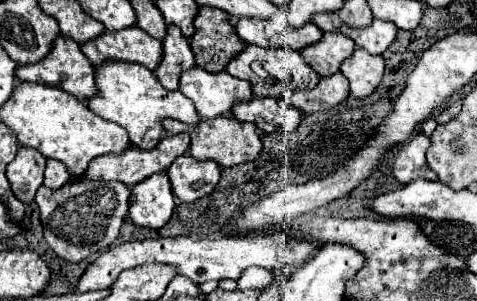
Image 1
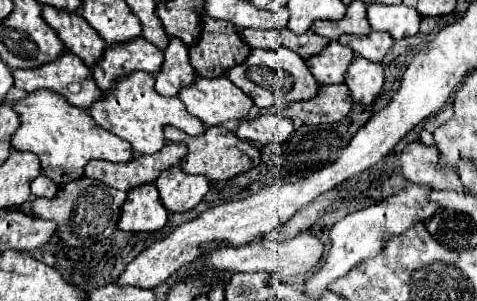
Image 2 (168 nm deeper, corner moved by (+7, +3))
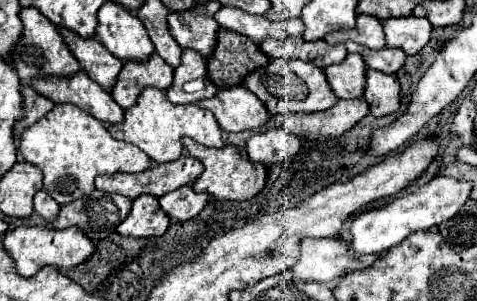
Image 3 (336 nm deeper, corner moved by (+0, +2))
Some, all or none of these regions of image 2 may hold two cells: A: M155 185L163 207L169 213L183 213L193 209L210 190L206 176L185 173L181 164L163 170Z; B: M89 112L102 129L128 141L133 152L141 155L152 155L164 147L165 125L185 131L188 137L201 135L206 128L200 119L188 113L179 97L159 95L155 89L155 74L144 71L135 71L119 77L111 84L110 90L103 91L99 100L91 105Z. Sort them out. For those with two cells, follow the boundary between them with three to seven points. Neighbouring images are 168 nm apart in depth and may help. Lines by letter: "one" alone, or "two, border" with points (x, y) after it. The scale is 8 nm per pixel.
A: one
B: one

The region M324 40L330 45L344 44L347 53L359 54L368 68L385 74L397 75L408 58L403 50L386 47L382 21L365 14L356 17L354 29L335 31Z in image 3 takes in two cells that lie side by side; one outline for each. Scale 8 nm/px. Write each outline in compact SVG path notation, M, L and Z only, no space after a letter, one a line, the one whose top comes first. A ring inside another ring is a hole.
M365 14L356 17L354 29L335 31L325 35L324 40L330 45L344 44L351 40L371 50L381 50L386 47L382 21Z
M349 40L344 43L347 53L359 54L366 62L368 68L380 70L385 74L397 75L397 72L405 65L407 55L400 49L383 47L381 50L371 50L366 46L357 45Z

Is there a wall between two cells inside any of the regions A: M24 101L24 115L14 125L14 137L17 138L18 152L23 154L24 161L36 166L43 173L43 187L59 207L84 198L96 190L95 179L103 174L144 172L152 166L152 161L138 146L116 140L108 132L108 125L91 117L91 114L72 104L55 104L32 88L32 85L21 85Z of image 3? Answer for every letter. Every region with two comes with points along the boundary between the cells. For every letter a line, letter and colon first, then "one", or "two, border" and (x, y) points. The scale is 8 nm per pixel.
A: two, border (55, 104), (45, 115), (29, 125), (18, 138)

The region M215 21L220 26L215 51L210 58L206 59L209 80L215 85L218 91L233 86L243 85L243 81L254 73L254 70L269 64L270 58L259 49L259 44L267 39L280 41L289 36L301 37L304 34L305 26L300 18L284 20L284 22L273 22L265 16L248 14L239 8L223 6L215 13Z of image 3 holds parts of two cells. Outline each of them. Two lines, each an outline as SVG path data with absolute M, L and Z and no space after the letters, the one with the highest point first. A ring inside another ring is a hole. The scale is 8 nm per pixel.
M223 6L215 13L214 18L220 29L237 32L258 46L270 38L283 41L289 36L301 37L305 31L305 26L300 18L277 23L267 20L265 16L248 14L239 8L232 8L232 6Z
M220 29L215 51L206 59L209 80L218 91L243 85L249 74L269 64L270 58L258 47L237 32Z

